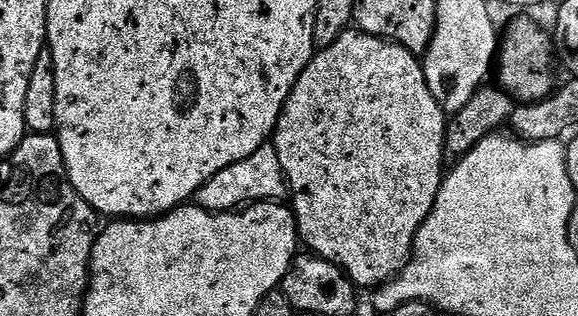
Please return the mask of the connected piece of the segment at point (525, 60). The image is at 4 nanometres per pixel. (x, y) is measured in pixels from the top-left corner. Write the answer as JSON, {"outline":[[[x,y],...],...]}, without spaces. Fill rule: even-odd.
{"outline":[[[514,17],[501,32],[496,54],[497,86],[509,93],[518,103],[535,103],[547,99],[556,90],[554,83],[554,59],[556,63],[556,43],[534,19]],[[555,51],[555,55],[554,55]]]}

